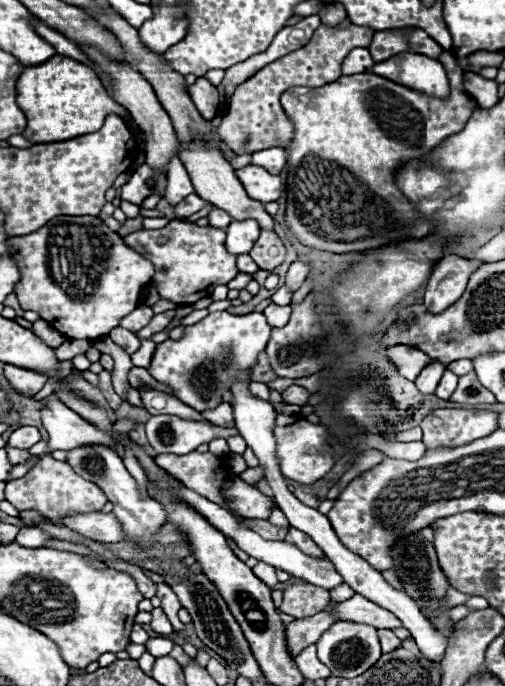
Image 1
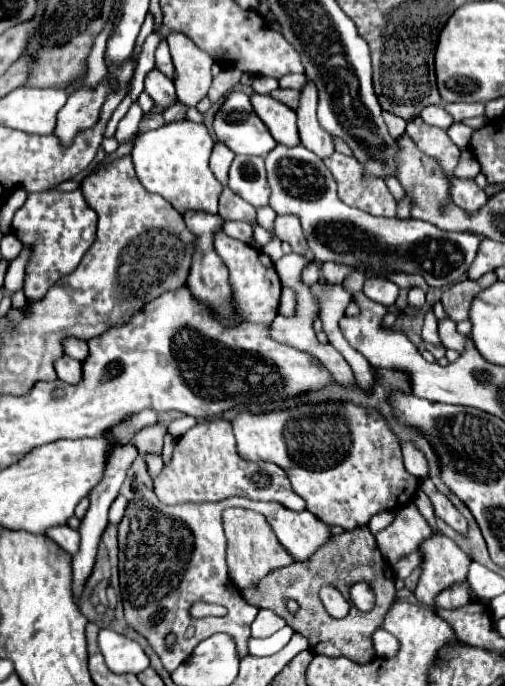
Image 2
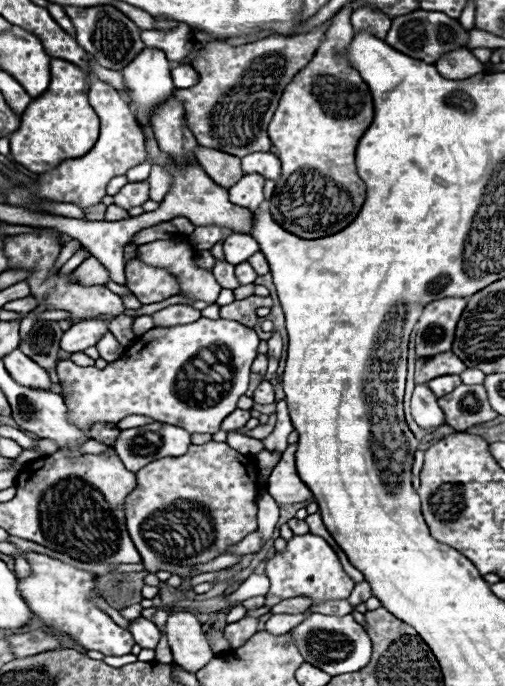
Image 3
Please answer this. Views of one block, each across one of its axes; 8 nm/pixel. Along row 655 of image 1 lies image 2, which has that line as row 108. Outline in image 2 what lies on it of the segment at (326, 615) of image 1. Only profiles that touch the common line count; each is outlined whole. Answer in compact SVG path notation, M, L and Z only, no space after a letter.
M278 88L270 96L276 98L276 100L280 100L282 104L286 104L288 108L296 110L298 108L298 98L300 98L300 90L282 90L282 88Z

